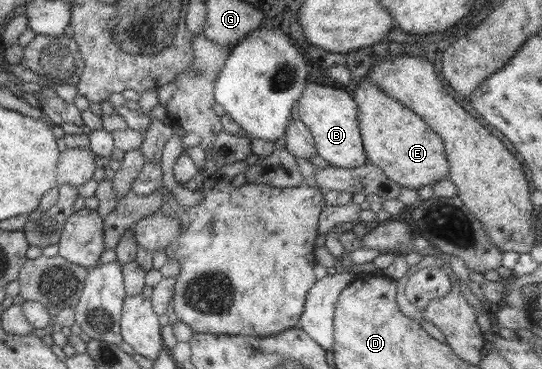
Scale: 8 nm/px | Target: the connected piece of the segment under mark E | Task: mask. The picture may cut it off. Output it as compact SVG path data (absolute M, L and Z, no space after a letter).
M360 77L353 99L360 110L358 121L367 161L382 168L388 179L410 189L433 186L440 178L449 175L445 145L440 135L432 131L417 113L386 95L378 84L368 77Z

